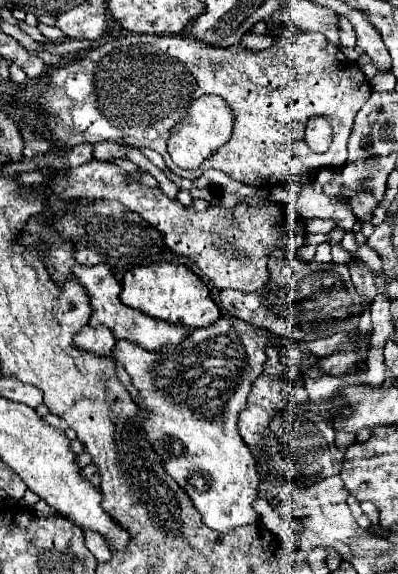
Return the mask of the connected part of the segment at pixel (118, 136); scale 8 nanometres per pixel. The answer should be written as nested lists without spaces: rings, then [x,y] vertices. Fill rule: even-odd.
[[[288,24],[282,36],[274,38],[272,48],[268,50],[248,50],[240,44],[228,48],[214,48],[206,42],[198,42],[188,36],[154,36],[154,34],[136,34],[136,36],[122,36],[102,44],[100,48],[86,54],[86,58],[74,60],[66,66],[58,66],[48,72],[44,82],[36,86],[28,86],[20,90],[20,102],[36,102],[42,104],[46,114],[46,124],[50,124],[54,142],[60,146],[76,146],[82,142],[122,142],[130,146],[144,146],[158,152],[166,166],[182,178],[194,180],[204,170],[222,170],[230,178],[248,185],[269,188],[277,185],[286,185],[288,182],[310,182],[316,172],[326,166],[344,166],[346,164],[346,146],[348,136],[354,126],[354,118],[364,102],[370,98],[372,88],[366,82],[366,76],[358,68],[356,62],[350,62],[338,46],[330,44],[324,34],[298,30],[296,26]],[[216,94],[226,100],[234,114],[234,130],[230,140],[214,150],[210,158],[197,170],[180,170],[166,152],[166,140],[170,136],[170,128],[180,122],[186,114],[190,104],[204,96]],[[312,114],[322,114],[330,126],[334,128],[334,140],[330,152],[314,154],[306,140],[304,130],[306,122]]]

